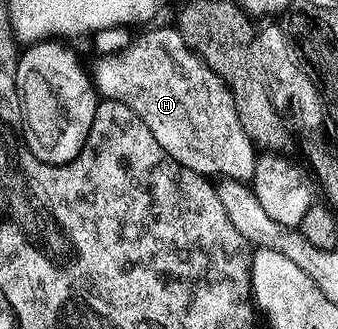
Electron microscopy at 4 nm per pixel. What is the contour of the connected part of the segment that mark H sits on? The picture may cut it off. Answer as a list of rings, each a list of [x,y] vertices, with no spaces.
[[[171,26],[147,30],[118,54],[102,57],[93,69],[93,85],[104,99],[123,102],[133,108],[133,112],[145,120],[149,132],[157,136],[157,144],[161,144],[161,148],[165,148],[165,152],[185,168],[201,176],[220,174],[219,178],[223,180],[250,183],[255,171],[257,146],[246,134],[238,118],[234,96],[223,78],[217,76],[217,72],[213,72],[213,68],[209,68],[209,64],[205,64],[188,46],[186,37],[176,27],[175,30]]]

